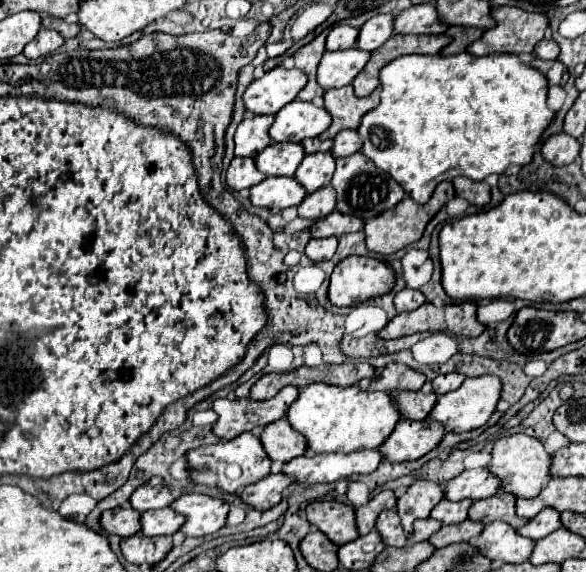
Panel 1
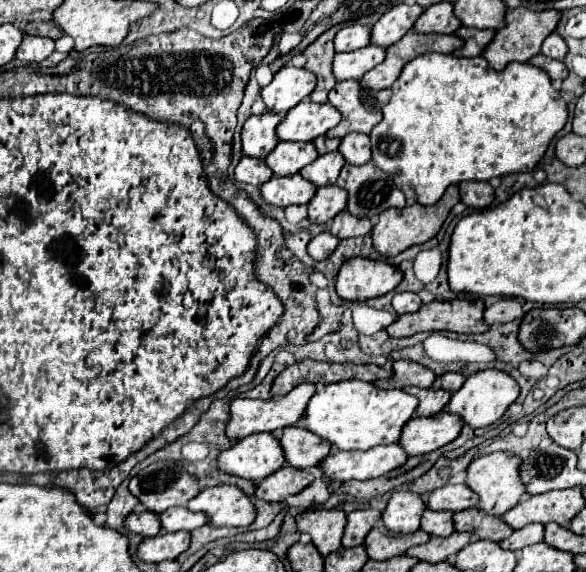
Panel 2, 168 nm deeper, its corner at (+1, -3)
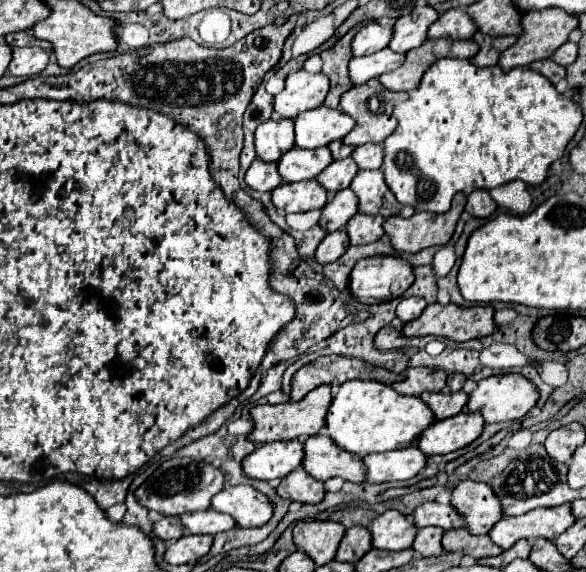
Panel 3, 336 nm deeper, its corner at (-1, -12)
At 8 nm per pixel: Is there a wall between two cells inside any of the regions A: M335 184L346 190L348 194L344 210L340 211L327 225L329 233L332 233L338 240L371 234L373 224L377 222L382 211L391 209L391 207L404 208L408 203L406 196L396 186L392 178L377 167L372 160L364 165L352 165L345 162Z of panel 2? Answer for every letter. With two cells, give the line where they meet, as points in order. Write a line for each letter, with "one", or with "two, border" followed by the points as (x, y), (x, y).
A: two, border (345, 207), (352, 214), (358, 217), (367, 217), (373, 223)

